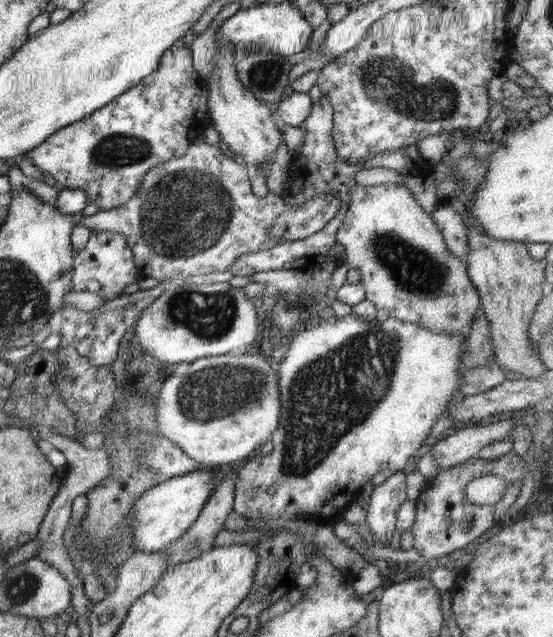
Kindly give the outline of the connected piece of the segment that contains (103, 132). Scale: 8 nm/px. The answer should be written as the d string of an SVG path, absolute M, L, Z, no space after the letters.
M183 38L161 56L157 70L141 79L135 87L79 122L60 128L24 156L30 158L42 173L50 173L64 188L82 190L100 210L124 205L137 193L147 171L184 155L192 142L211 125L206 81L194 70L191 49Z

